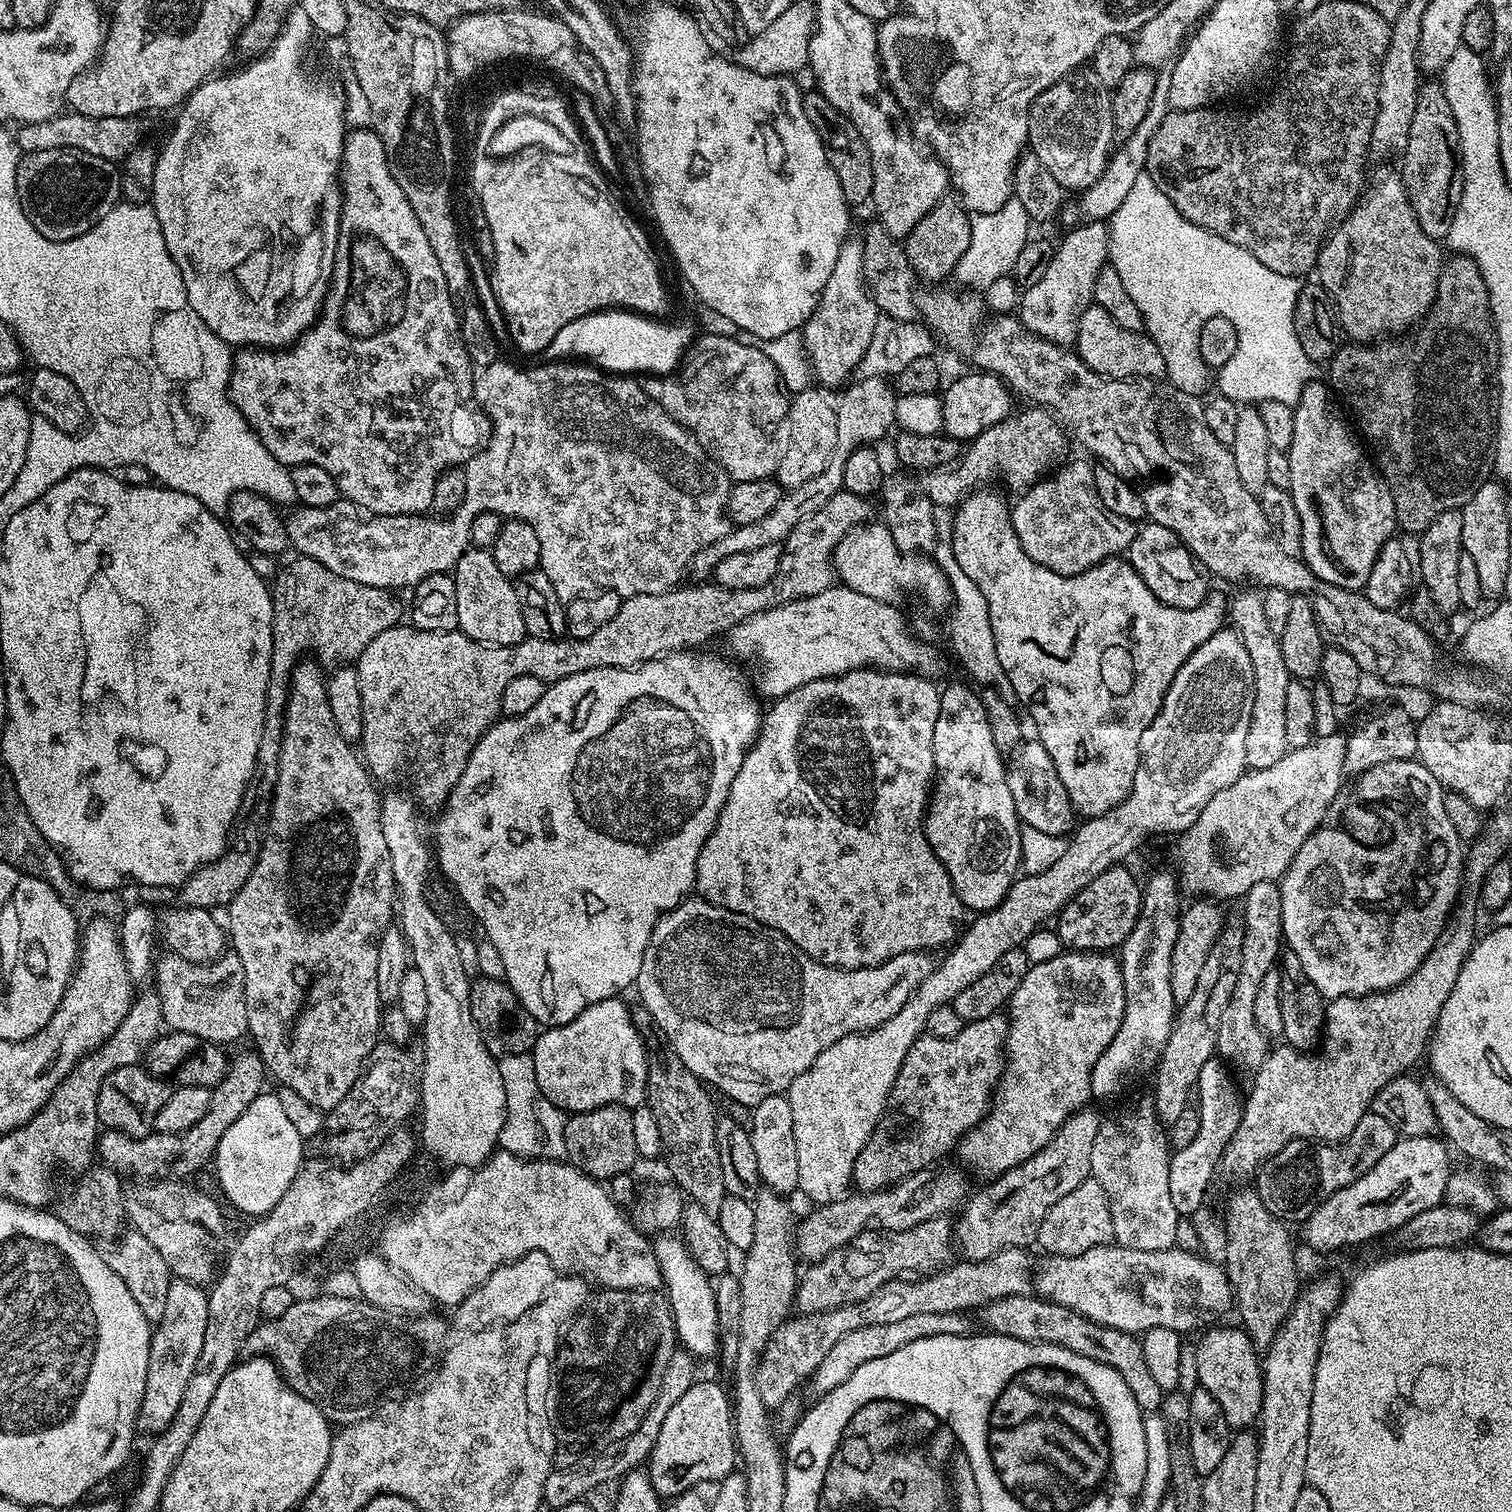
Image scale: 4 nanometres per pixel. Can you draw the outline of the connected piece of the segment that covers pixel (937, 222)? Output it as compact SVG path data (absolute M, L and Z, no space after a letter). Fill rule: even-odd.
M945 198L939 200L934 210L930 210L930 214L926 214L926 218L922 218L922 222L918 222L918 226L914 226L914 230L904 237L904 252L925 285L939 285L955 273L958 262L962 262L962 254L966 254L966 246L970 246L971 229L972 216L968 209L959 199Z

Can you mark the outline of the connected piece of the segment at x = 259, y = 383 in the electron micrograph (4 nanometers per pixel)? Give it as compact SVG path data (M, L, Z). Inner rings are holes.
M353 128L345 135L344 153L340 159L340 183L342 199L340 202L340 233L338 234L338 250L332 271L332 283L328 286L328 297L320 309L319 317L308 331L300 335L295 344L283 350L265 350L263 348L245 347L235 353L232 362L232 377L228 383L228 395L232 397L234 406L246 418L246 422L258 434L262 446L278 462L289 466L313 464L326 470L337 483L339 495L349 504L357 504L360 508L370 510L376 516L418 516L432 508L434 498L434 482L438 480L446 468L460 466L468 457L477 451L472 445L472 428L478 423L478 417L472 413L474 404L474 365L466 354L466 346L460 337L460 314L454 296L447 289L446 279L442 276L441 267L434 256L433 247L426 238L426 230L418 216L407 201L402 187L398 186L394 174L391 173L387 156L383 150L382 138L369 128ZM400 312L408 312L402 328L390 332L390 336L378 340L356 340L354 332L370 334L374 338L374 330L382 330L380 326L398 318Z

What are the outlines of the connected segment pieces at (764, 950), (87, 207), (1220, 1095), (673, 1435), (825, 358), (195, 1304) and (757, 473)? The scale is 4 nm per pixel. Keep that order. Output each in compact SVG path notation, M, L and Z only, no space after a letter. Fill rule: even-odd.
M692 899L681 900L675 908L661 915L660 921L656 923L650 934L650 942L644 951L642 966L638 970L638 978L634 988L635 991L640 991L639 1003L651 1014L653 1025L657 1029L661 1028L659 1031L662 1033L667 1047L674 1049L678 1058L682 1058L686 1070L690 1070L699 1080L703 1080L705 1085L711 1086L713 1089L716 1087L718 1091L725 1092L736 1104L755 1106L758 1102L762 1102L762 1098L787 1093L788 1087L794 1082L794 1078L798 1078L798 1074L802 1074L810 1067L814 1058L818 1058L818 1054L822 1054L822 1050L834 1046L834 1042L838 1042L838 1038L846 1038L856 1032L871 1032L872 1029L882 1026L882 1022L894 1018L894 1014L898 1014L898 1010L902 1010L902 1006L906 1006L906 1002L912 997L914 990L918 990L918 986L922 986L922 982L926 982L926 978L930 978L930 974L937 966L937 961L931 960L928 957L931 955L927 951L923 951L900 952L894 958L887 960L886 963L875 964L869 968L851 970L829 968L828 965L820 964L814 958L810 958L807 952L792 944L778 930L759 924L758 921L752 920L748 916L714 906L709 900Z
M73 148L29 152L16 167L16 197L38 234L51 240L78 238L121 203L122 172L113 161Z
M1213 1058L1202 1065L1202 1070L1198 1070L1194 1089L1195 1099L1200 1099L1198 1135L1194 1137L1194 1142L1190 1142L1190 1146L1182 1146L1171 1153L1170 1190L1175 1193L1177 1214L1180 1218L1195 1217L1195 1212L1203 1206L1208 1183L1211 1182L1212 1175L1218 1172L1218 1165L1221 1163L1227 1143L1242 1122L1245 1101L1242 1099L1242 1092L1240 1094L1236 1089L1227 1067L1229 1068L1229 1065L1223 1059Z
M699 1379L678 1398L662 1422L654 1450L646 1462L651 1484L661 1497L671 1498L700 1486L696 1484L723 1480L735 1471L737 1464L729 1393L716 1382Z
M856 234L849 235L842 250L838 250L838 262L834 262L834 270L830 270L830 278L826 278L820 301L802 329L804 354L817 385L843 385L855 373L866 354L866 346L870 346L870 338L874 338L874 326L881 315L864 282L863 239Z
M174 1278L166 1294L165 1313L153 1329L146 1389L143 1391L142 1406L136 1416L139 1431L159 1434L173 1421L179 1403L182 1402L183 1391L190 1382L195 1363L202 1352L208 1318L208 1295L203 1287Z
M701 335L688 348L682 363L675 371L667 375L649 375L643 381L643 386L649 398L659 402L662 410L670 414L670 418L687 428L707 450L708 455L728 471L733 481L766 480L775 473L778 433L784 423L784 414L788 410L789 397L780 383L780 375L774 362L766 358L763 347L755 343L743 344L731 335Z

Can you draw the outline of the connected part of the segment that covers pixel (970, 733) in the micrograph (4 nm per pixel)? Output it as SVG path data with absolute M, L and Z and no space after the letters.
M948 684L940 688L938 722L934 722L934 766L934 787L924 813L924 836L950 874L954 890L965 909L972 914L990 912L1007 898L1021 867L1022 825L1016 814L1014 794L1010 794L1006 760L998 746L994 746L994 734L990 734L990 722L986 722L986 710L977 689L967 688L964 684Z

